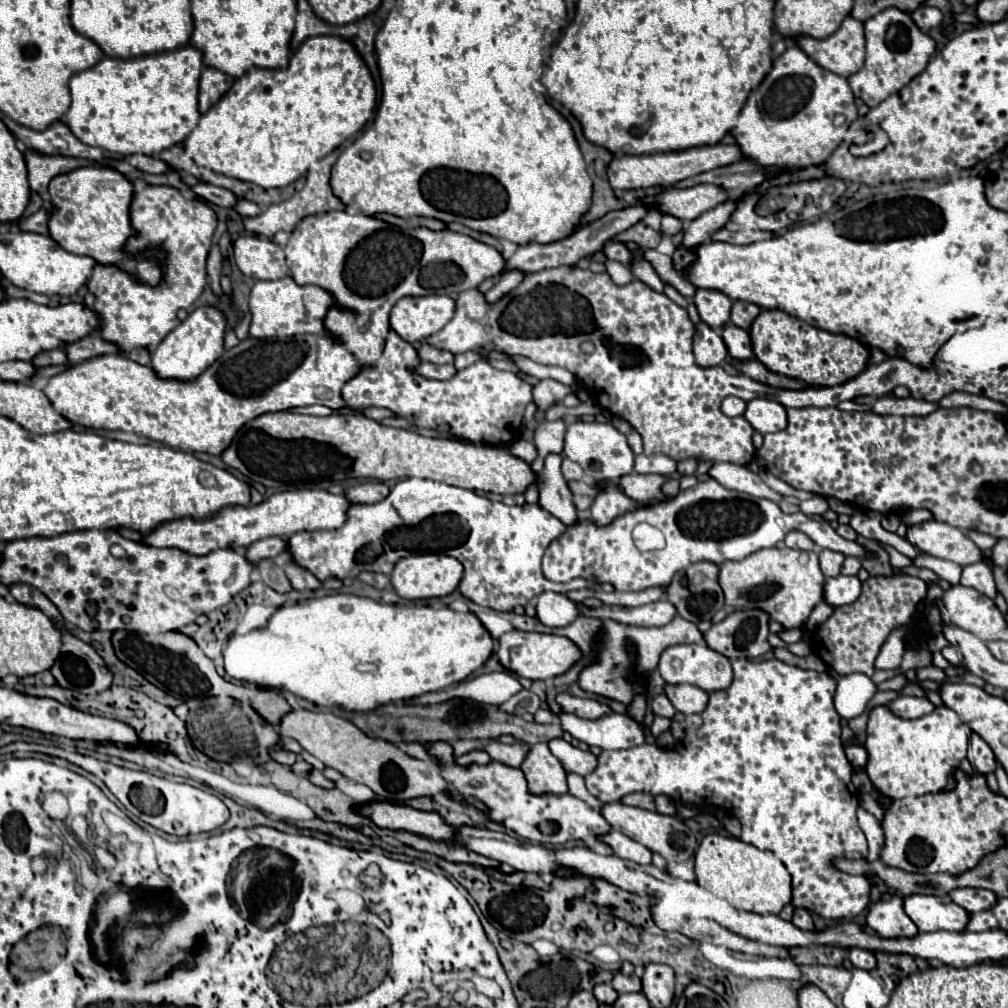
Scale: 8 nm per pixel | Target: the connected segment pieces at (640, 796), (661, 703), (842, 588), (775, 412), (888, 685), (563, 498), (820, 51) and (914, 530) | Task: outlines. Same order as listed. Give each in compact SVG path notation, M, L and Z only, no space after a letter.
M630 793L630 795L622 797L622 803L634 805L634 807L642 807L642 809L648 809L648 811L654 811L656 809L654 797L650 793Z
M654 695L652 701L650 701L650 707L652 707L654 715L662 715L662 717L668 717L668 719L672 719L674 713L676 713L676 709L672 707L672 703L666 695Z
M838 575L834 579L826 579L824 583L824 601L832 607L854 603L860 595L860 581L858 577Z
M766 397L752 399L746 405L744 419L762 435L782 431L786 429L786 407Z
M902 674L878 684L877 688L881 691L893 690L900 692L907 684L909 684L909 682L905 678L904 674Z
M550 453L544 463L544 471L540 475L540 505L558 517L564 525L572 525L576 521L576 507L572 501L572 493L566 485L566 479L560 473L562 455Z
M850 15L842 27L826 39L798 37L792 41L818 65L840 77L848 77L864 65L864 27Z
M924 521L908 527L908 539L922 551L938 559L948 559L958 565L978 563L982 551L956 527L940 521Z

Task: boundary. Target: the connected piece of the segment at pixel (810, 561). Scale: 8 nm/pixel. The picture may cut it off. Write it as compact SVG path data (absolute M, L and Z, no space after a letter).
M770 547L760 549L758 553L752 553L750 557L742 561L726 561L720 565L720 585L726 593L726 603L736 609L766 609L770 613L770 619L776 619L786 629L794 629L802 625L812 609L822 601L822 571L818 567L818 553L816 551L798 551L788 547Z

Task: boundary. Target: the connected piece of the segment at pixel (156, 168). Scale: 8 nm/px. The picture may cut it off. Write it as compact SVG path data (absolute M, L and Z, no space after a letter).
M138 153L138 155L124 157L124 161L130 163L132 167L144 171L144 173L166 173L166 171L170 171L170 165L164 163L162 159L158 159L156 155L154 157L148 157L148 155L140 155Z

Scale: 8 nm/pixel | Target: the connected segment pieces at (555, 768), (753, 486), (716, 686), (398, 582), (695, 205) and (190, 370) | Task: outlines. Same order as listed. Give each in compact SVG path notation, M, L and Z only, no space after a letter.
M549 747L542 751L542 757L522 763L520 768L525 773L530 785L530 793L556 793L562 795L566 787L566 771L562 763L551 753Z
M714 463L708 471L708 475L712 479L716 479L720 485L724 485L726 489L734 489L734 491L742 491L754 497L764 497L770 501L782 501L784 497L780 493L776 493L774 489L770 489L758 473L750 471L748 467L736 465L736 463Z
M672 645L672 647L668 647L660 657L658 673L662 675L662 679L666 683L672 683L672 685L690 683L708 693L728 689L732 683L732 677L734 677L728 657L724 657L722 653L718 653L706 645Z
M424 553L424 555L410 555L398 561L392 571L392 587L404 599L430 599L430 597L444 597L456 591L460 579L464 575L464 567L458 559L438 553Z
M696 185L690 189L668 189L658 195L658 201L654 207L658 211L666 211L674 217L680 217L682 221L692 221L698 215L706 213L708 209L724 203L728 199L728 191L718 185Z
M210 305L194 309L166 339L152 349L152 369L162 379L194 379L206 367L210 367L224 351L224 333L226 333L226 315Z

